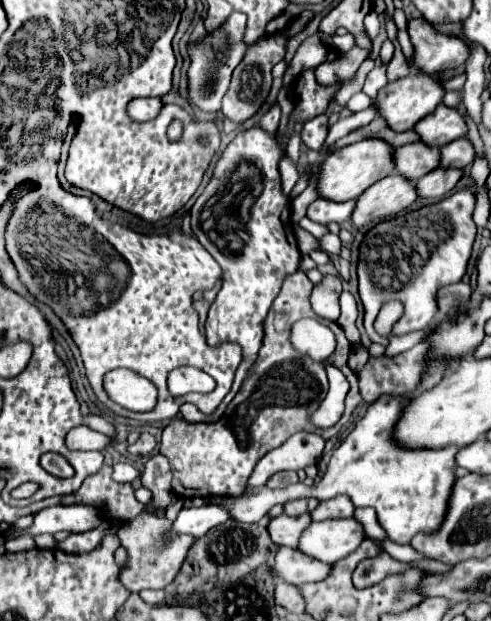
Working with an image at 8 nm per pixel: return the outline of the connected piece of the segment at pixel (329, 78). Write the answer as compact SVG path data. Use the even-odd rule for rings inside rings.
M354 46L353 49L341 56L337 56L335 62L331 64L323 64L315 68L315 78L319 84L323 86L331 86L331 84L347 84L347 80L351 80L351 76L355 76L359 64L369 56L369 52L365 48Z

